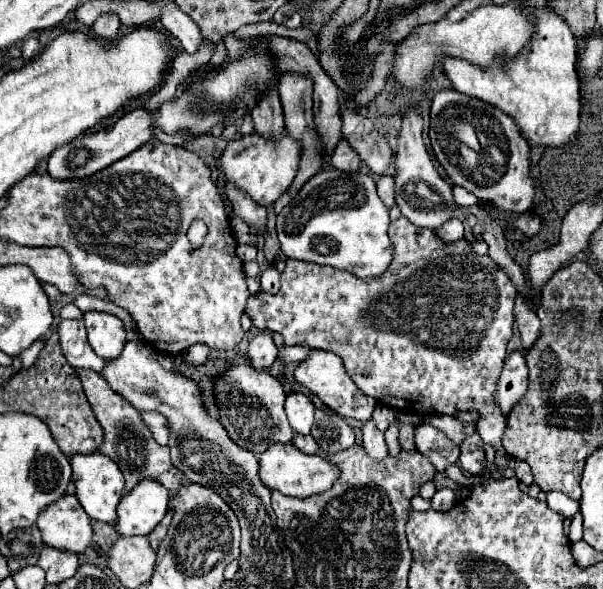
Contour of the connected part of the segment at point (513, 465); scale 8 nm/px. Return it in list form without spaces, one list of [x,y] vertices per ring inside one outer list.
[[[509,454],[505,456],[505,460],[507,460],[509,468],[515,472],[515,476],[517,476],[517,478],[519,478],[523,484],[531,484],[531,482],[533,482],[531,466],[529,466],[527,462],[523,462],[523,460],[517,460],[517,458],[511,458]]]

